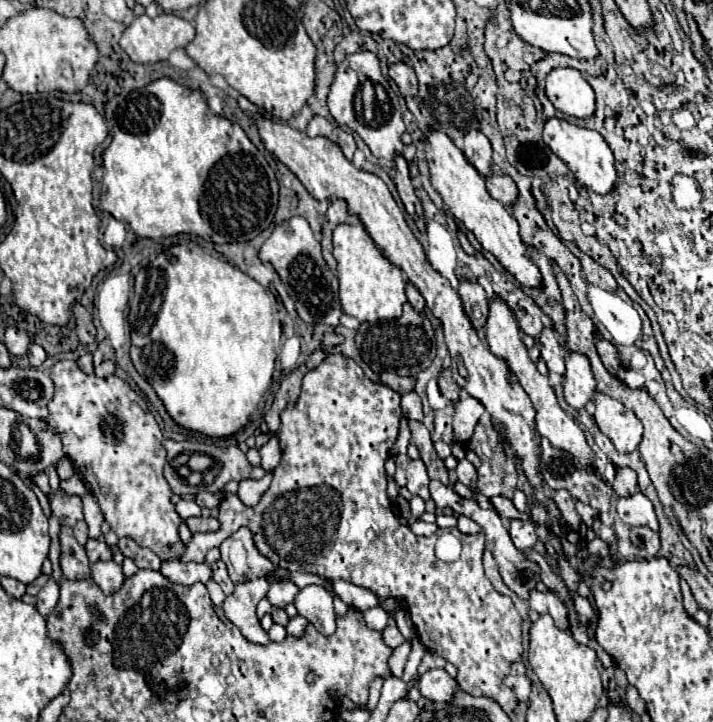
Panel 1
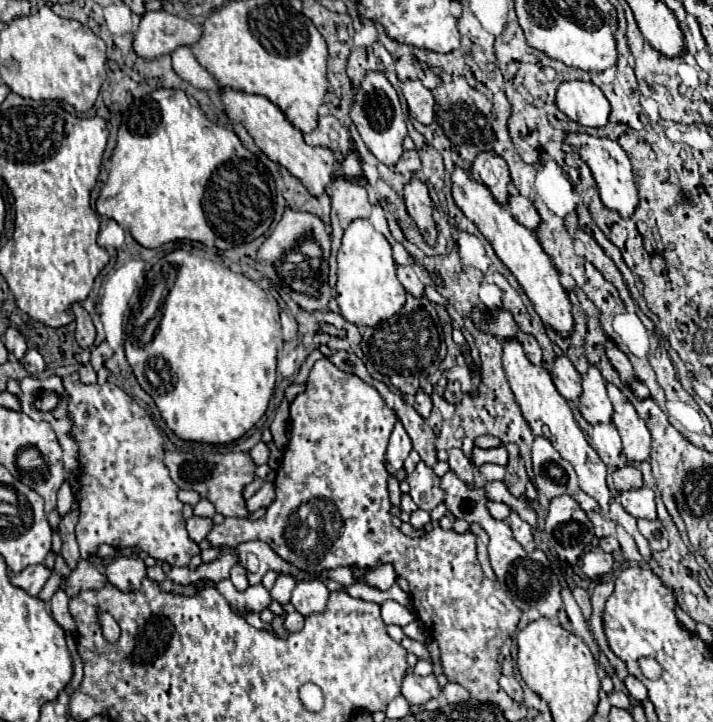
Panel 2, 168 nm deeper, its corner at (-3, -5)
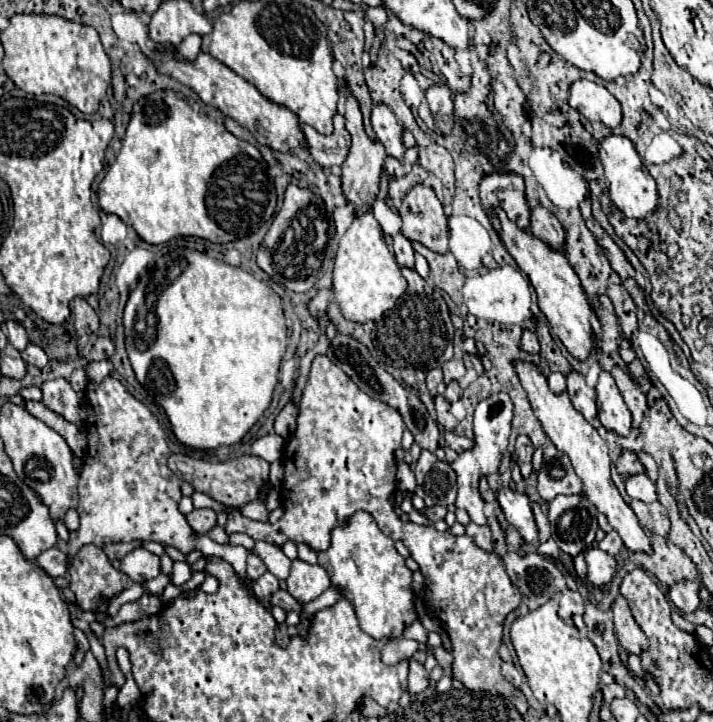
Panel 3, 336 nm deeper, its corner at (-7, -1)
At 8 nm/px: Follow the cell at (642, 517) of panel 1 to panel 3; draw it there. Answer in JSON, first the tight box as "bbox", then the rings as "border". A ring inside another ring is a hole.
{"bbox":[625,474,657,502],"border":[[[647,474],[631,476],[625,484],[627,484],[627,494],[633,500],[641,500],[641,502],[655,502],[657,500],[655,484],[647,478]]]}

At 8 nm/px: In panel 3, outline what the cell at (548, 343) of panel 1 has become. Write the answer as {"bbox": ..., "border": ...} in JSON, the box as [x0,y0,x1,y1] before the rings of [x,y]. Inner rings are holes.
{"bbox":[567,372,597,420],"border":[[[569,372],[567,374],[567,392],[571,396],[571,402],[573,406],[587,418],[587,420],[593,420],[597,416],[597,396],[595,396],[595,390],[587,386],[583,374],[579,372]]]}

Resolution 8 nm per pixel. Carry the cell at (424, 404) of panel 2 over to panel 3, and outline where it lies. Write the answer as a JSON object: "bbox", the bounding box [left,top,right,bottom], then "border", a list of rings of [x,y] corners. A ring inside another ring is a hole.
{"bbox":[425,368,443,398],"border":[[[433,368],[433,370],[429,370],[429,372],[427,372],[427,380],[425,380],[425,384],[427,384],[427,390],[429,390],[431,398],[435,398],[435,396],[437,396],[441,382],[443,382],[441,368]]]}

